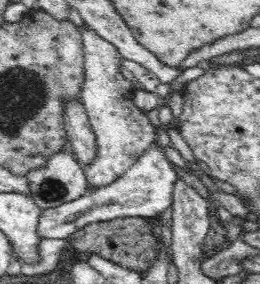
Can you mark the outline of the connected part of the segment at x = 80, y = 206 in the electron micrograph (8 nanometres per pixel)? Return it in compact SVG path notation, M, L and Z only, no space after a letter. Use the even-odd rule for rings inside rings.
M157 144L141 156L133 164L133 168L123 174L119 180L95 187L89 190L85 196L81 196L79 200L73 200L69 204L61 204L59 208L41 210L38 228L39 238L42 240L45 238L68 240L89 224L109 222L115 218L160 216L163 220L165 216L170 216L170 213L173 212L173 204L175 204L173 190L175 190L175 185L179 179L177 170L169 160L169 156L165 154L165 146Z

